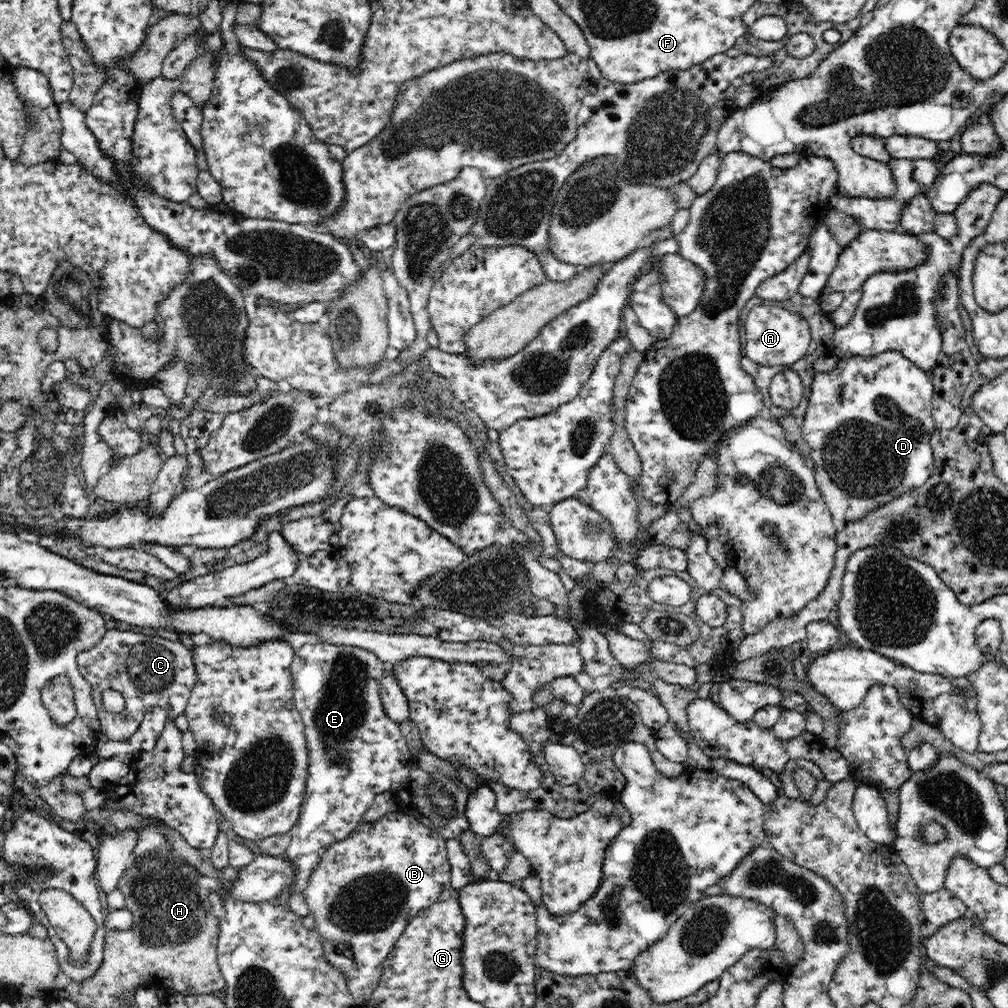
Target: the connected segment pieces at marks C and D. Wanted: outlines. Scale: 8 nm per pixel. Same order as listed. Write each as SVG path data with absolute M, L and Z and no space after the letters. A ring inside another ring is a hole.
M108 629L102 640L90 650L80 652L75 658L81 675L92 689L92 698L100 719L101 732L110 740L128 742L139 729L144 714L154 708L165 709L168 720L185 712L192 689L198 678L194 650L180 642L144 636L143 633ZM110 688L122 693L126 708L118 714L106 712L101 703L103 690Z
M900 350L885 351L872 357L848 357L840 360L836 369L828 373L816 373L812 384L808 389L808 406L806 414L801 420L804 441L810 446L810 463L815 470L817 487L831 512L834 520L840 525L852 524L861 521L868 513L876 510L879 506L887 505L896 497L903 496L912 489L919 488L932 476L935 464L931 447L932 434L935 426L932 419L932 396L934 396L933 373L920 370L908 358L905 358Z

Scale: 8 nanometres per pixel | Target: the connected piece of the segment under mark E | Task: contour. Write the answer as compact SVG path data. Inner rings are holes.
M308 642L295 652L289 668L293 678L292 704L299 710L305 724L309 771L301 812L290 830L291 842L283 855L296 865L296 880L287 887L285 895L276 898L275 903L289 907L289 895L303 892L322 854L358 828L362 816L370 810L378 794L401 788L409 778L410 770L418 766L417 756L408 746L399 723L388 717L383 707L380 685L386 666L371 650L355 646Z

